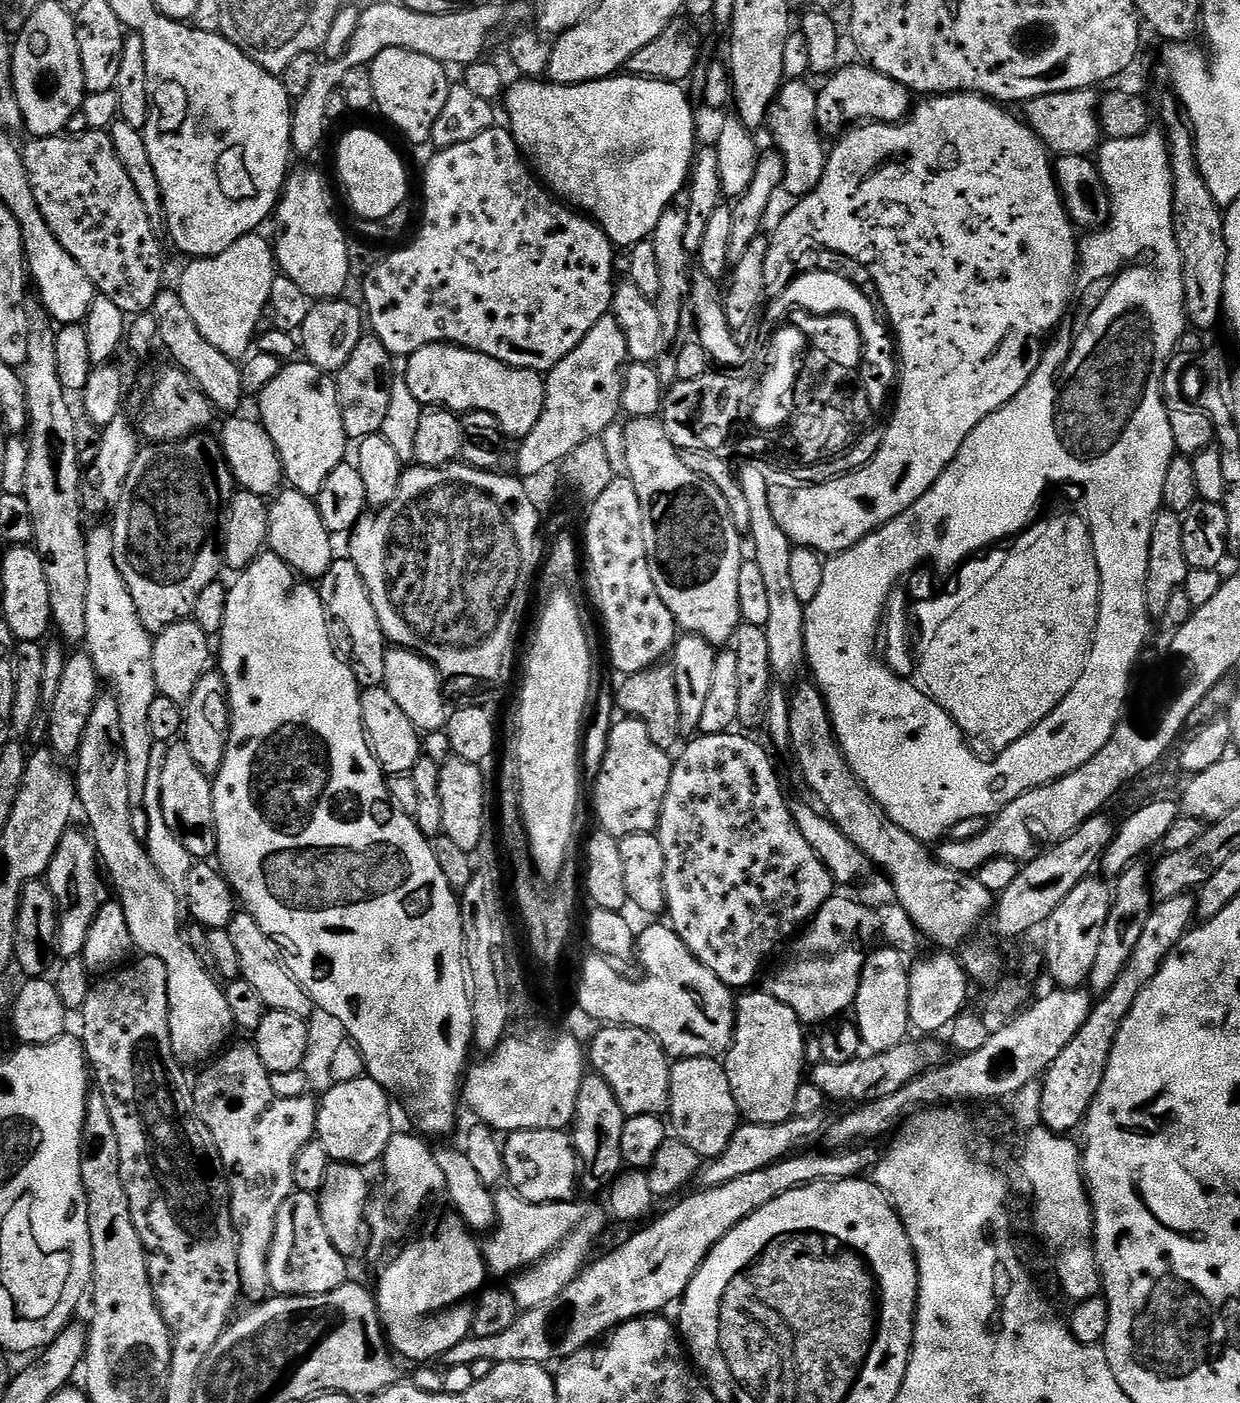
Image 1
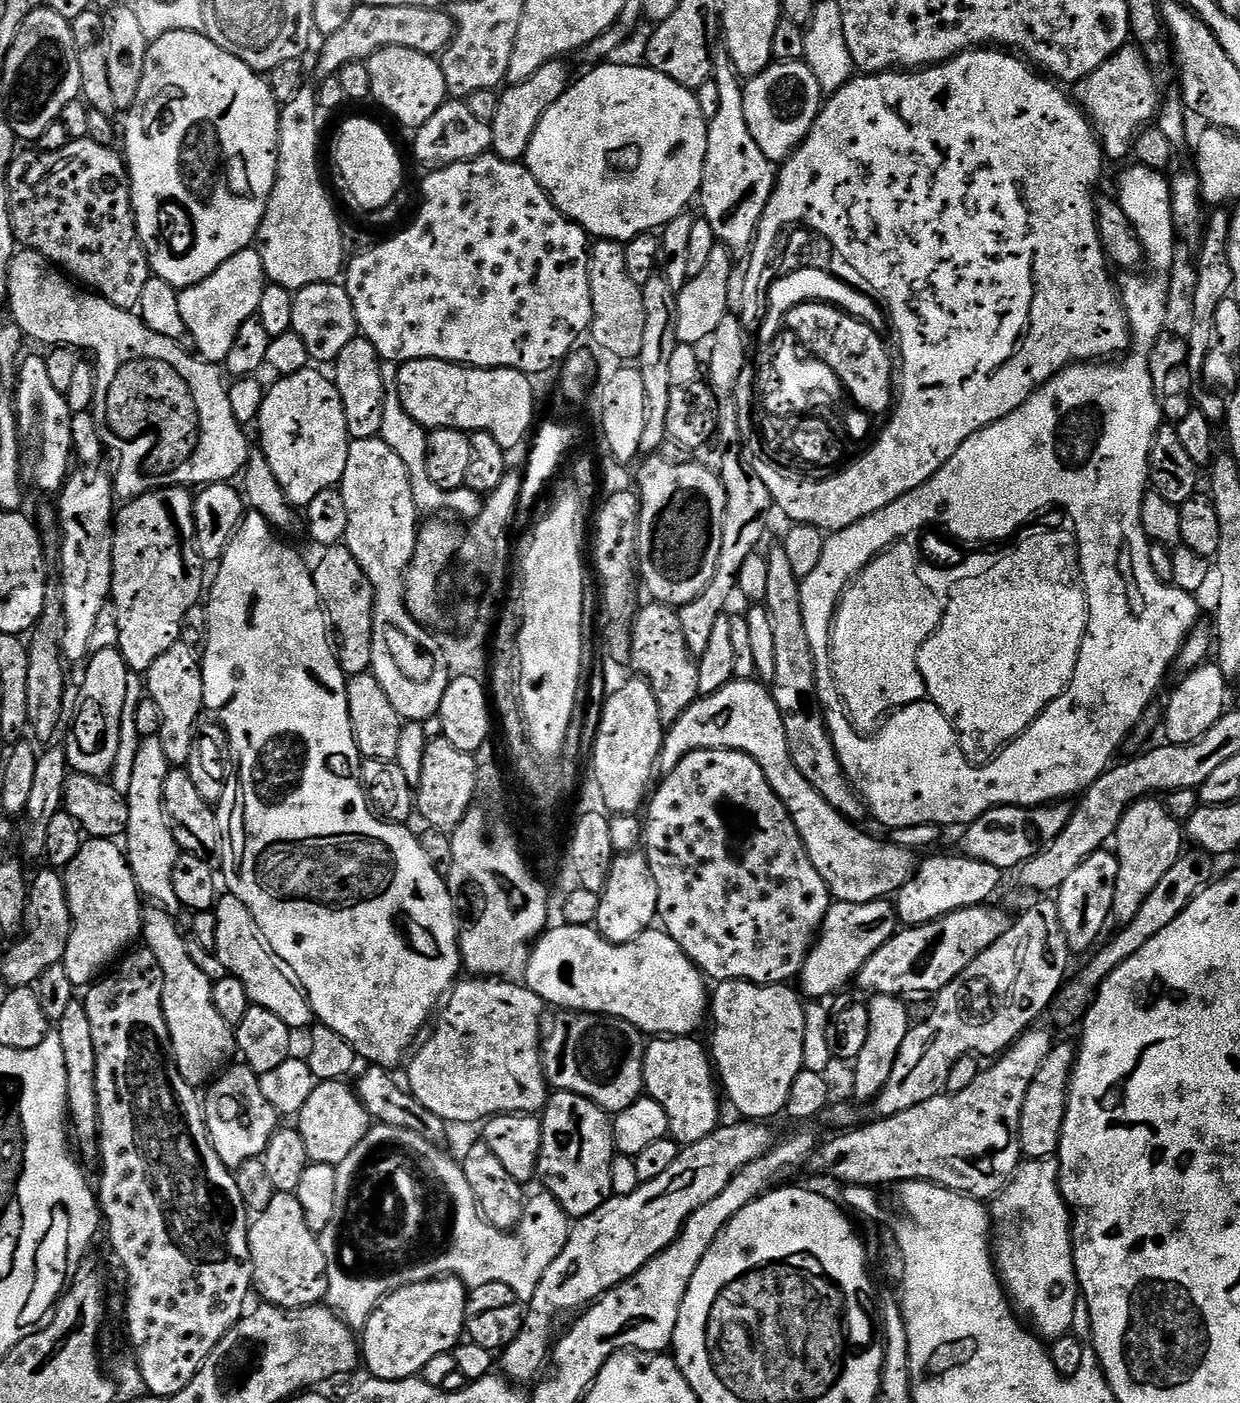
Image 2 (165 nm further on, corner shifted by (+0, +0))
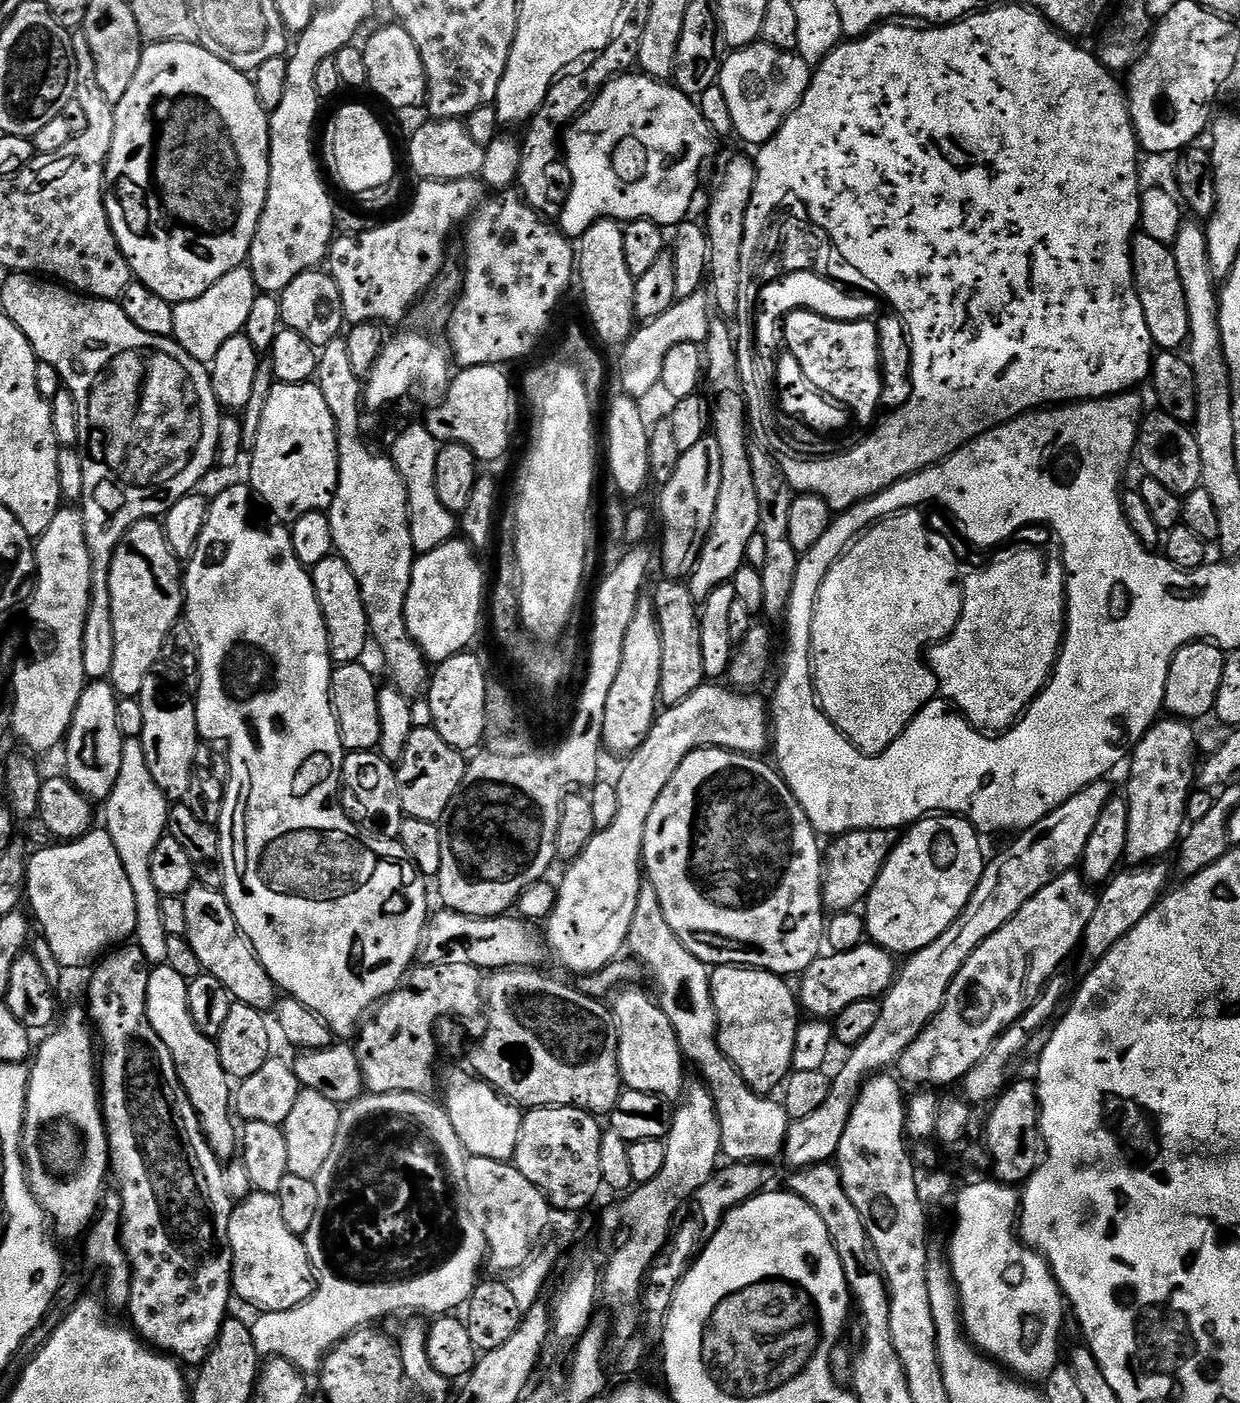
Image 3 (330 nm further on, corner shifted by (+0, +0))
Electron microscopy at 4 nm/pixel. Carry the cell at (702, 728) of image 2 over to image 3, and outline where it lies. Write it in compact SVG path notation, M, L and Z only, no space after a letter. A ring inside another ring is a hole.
M705 682L701 688L694 690L694 694L690 694L690 698L686 698L686 702L678 702L678 706L673 708L664 708L657 715L655 722L652 723L650 734L646 734L646 738L642 742L642 746L638 746L638 750L634 750L627 757L628 760L624 764L624 769L620 772L620 777L614 780L616 789L618 790L618 814L614 817L614 822L610 822L610 826L603 830L597 831L595 836L585 849L582 850L579 857L567 865L568 873L564 876L564 881L558 884L558 895L556 904L552 907L552 913L548 915L546 927L548 927L548 936L546 932L546 944L554 955L560 959L560 964L564 968L569 968L572 972L577 972L580 978L587 977L594 972L601 972L606 965L611 964L625 951L628 943L628 935L631 930L631 923L634 922L635 910L638 909L638 900L640 888L642 885L642 861L644 858L644 839L646 838L646 822L650 819L650 810L654 810L654 802L658 802L658 797L662 795L662 790L666 790L666 782L670 782L670 778L674 778L674 770L678 770L678 766L682 766L682 762L686 762L686 758L694 750L699 748L726 748L729 752L741 752L744 756L759 757L760 752L768 752L770 748L770 708L767 703L764 704L756 697L756 694L745 694L739 690L733 690L731 687L723 686L716 682Z

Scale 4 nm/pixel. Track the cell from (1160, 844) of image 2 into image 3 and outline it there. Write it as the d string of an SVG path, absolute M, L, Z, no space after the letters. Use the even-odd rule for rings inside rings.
M1161 718L1130 753L1126 793L1128 833L1124 851L1129 865L1147 864L1150 860L1167 857L1167 852L1171 853L1182 839L1186 828L1188 797L1194 791L1194 781L1198 776L1196 732L1192 728L1195 727L1186 720Z

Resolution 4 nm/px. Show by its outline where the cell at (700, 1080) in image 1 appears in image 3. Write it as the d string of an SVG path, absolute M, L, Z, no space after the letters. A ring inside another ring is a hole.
M628 986L617 991L616 1001L610 1004L616 1031L620 1033L620 1079L625 1089L661 1096L669 1102L679 1101L686 1091L684 1051L674 1034L674 1026L670 1026L670 1018L666 1018L659 1003L655 999L648 1000L647 994L638 989Z

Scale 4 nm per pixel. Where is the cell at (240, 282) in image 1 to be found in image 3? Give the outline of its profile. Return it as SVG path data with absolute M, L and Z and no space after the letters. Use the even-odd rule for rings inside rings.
M247 266L230 270L230 274L226 274L217 284L210 286L206 294L175 305L172 336L177 344L181 344L201 364L211 365L218 350L222 350L222 342L226 342L226 338L234 338L243 333L257 295L256 283Z

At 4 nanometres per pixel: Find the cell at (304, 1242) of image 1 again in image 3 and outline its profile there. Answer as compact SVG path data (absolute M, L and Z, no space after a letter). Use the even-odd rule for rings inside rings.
M253 1191L251 1195L233 1207L230 1218L228 1241L232 1251L232 1291L248 1304L255 1300L272 1300L276 1296L274 1304L277 1309L298 1307L316 1291L316 1277L308 1258L307 1246L301 1237L294 1234L294 1230L290 1230L290 1226L286 1226L286 1221L282 1218L282 1206L276 1195L257 1191Z

